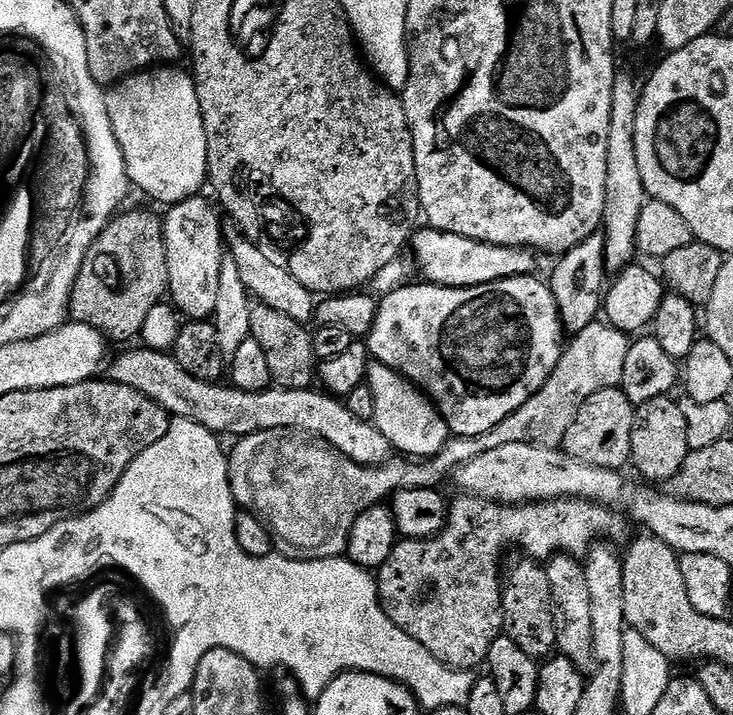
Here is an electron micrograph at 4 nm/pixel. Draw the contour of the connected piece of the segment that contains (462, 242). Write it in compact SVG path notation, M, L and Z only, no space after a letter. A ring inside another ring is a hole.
M427 226L421 227L413 235L410 241L410 256L414 261L425 281L429 284L437 284L440 288L480 288L484 284L493 284L499 280L515 280L522 276L531 276L537 270L535 251L526 248L511 248L510 246L498 246L497 244L487 244L481 240L471 240L462 238L449 232L440 232L437 228Z

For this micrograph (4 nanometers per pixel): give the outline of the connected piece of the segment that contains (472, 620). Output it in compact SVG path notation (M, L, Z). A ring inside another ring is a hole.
M460 494L457 495L457 500L454 499L449 503L448 506L448 521L444 524L444 529L441 530L438 534L434 534L433 536L429 536L427 539L424 540L409 540L407 538L401 539L399 542L396 543L394 546L394 550L390 554L390 558L386 558L386 562L383 564L383 566L378 570L378 579L376 581L376 585L378 586L378 590L380 591L380 605L384 607L384 613L394 621L398 627L400 627L402 630L406 630L406 634L410 634L414 637L415 640L418 642L422 642L422 646L426 646L426 650L430 650L430 654L434 654L434 658L438 658L440 661L443 662L443 664L448 664L452 668L463 668L465 670L476 670L476 667L483 665L485 661L487 661L488 658L488 651L490 650L490 646L492 645L495 640L502 635L502 633L505 631L504 626L504 593L502 591L502 568L500 572L500 551L503 550L503 548L508 548L511 546L511 544L517 544L518 547L521 548L521 553L527 554L529 557L532 558L551 558L557 553L561 552L564 554L584 554L587 553L588 549L592 547L593 544L597 543L601 539L601 537L604 538L616 538L612 536L620 536L624 532L624 520L622 517L619 516L618 513L616 513L616 510L613 510L611 507L605 506L597 501L594 500L585 500L581 499L578 496L563 496L562 498L558 498L557 500L538 500L535 502L529 502L527 504L501 504L495 500L483 500L480 496L473 496L471 494Z

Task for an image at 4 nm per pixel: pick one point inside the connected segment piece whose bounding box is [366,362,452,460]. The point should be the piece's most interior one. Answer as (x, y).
(409, 420)

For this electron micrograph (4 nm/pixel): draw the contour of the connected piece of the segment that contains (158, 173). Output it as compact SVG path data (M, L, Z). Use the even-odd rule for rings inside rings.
M170 66L137 72L113 85L104 101L126 162L129 183L171 206L199 195L207 183L207 144L195 77Z

